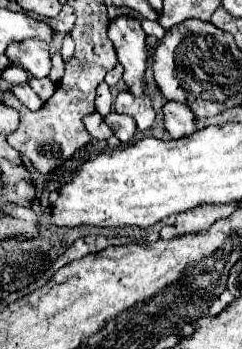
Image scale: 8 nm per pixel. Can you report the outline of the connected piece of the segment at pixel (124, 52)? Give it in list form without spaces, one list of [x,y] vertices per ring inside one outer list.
[[[118,17],[110,21],[108,37],[116,47],[116,55],[120,65],[124,67],[124,83],[128,91],[134,95],[144,95],[144,71],[148,65],[148,45],[146,33],[138,19],[132,17]]]

